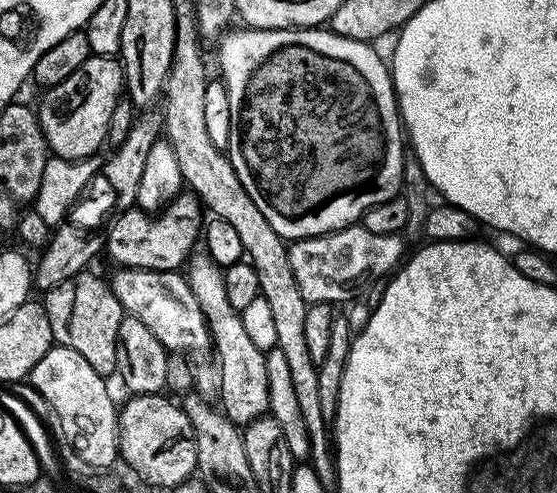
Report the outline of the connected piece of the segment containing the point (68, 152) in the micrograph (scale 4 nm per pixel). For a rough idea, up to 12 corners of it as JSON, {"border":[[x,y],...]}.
{"border":[[88,57],[39,106],[49,150],[83,161],[105,144],[125,89],[116,57]]}

